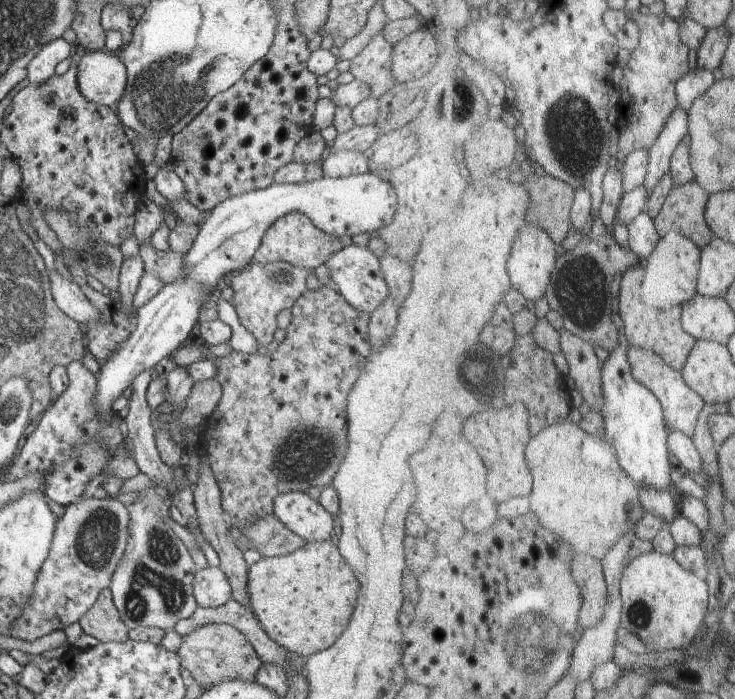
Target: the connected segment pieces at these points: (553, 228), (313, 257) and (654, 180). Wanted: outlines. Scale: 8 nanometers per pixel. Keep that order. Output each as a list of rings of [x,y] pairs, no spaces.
[[[534,174],[527,183],[533,194],[529,222],[545,228],[557,243],[562,243],[572,232],[578,189],[550,174]]]
[[[289,212],[286,216],[278,218],[264,234],[262,244],[254,254],[257,263],[285,262],[290,266],[304,270],[315,271],[316,268],[328,262],[328,259],[342,250],[344,246],[352,244],[352,237],[345,236],[334,238],[321,230],[318,230],[306,214],[302,212]]]
[[[680,106],[673,115],[673,119],[669,121],[658,143],[651,149],[650,170],[648,180],[646,180],[646,188],[650,190],[648,192],[650,198],[654,196],[662,179],[672,171],[674,156],[682,142],[690,134],[691,112]]]

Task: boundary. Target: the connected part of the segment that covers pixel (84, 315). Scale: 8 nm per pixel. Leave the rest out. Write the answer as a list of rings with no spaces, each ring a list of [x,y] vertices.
[[[48,270],[51,296],[58,304],[58,309],[64,312],[75,323],[87,324],[93,322],[99,325],[101,313],[86,299],[84,292],[74,280],[71,282],[56,271]]]

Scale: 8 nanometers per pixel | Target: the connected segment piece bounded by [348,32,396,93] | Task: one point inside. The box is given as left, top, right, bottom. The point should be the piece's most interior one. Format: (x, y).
(373, 65)

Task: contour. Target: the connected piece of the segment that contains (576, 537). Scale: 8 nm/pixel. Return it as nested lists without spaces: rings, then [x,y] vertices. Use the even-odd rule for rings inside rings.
[[[564,422],[548,427],[532,440],[528,458],[536,476],[536,486],[530,496],[534,512],[542,524],[560,533],[560,536],[574,545],[578,553],[604,560],[610,550],[622,542],[622,538],[626,538],[632,530],[637,530],[641,520],[648,514],[642,500],[644,490],[620,464],[616,446],[601,436],[590,434],[580,423]]]

